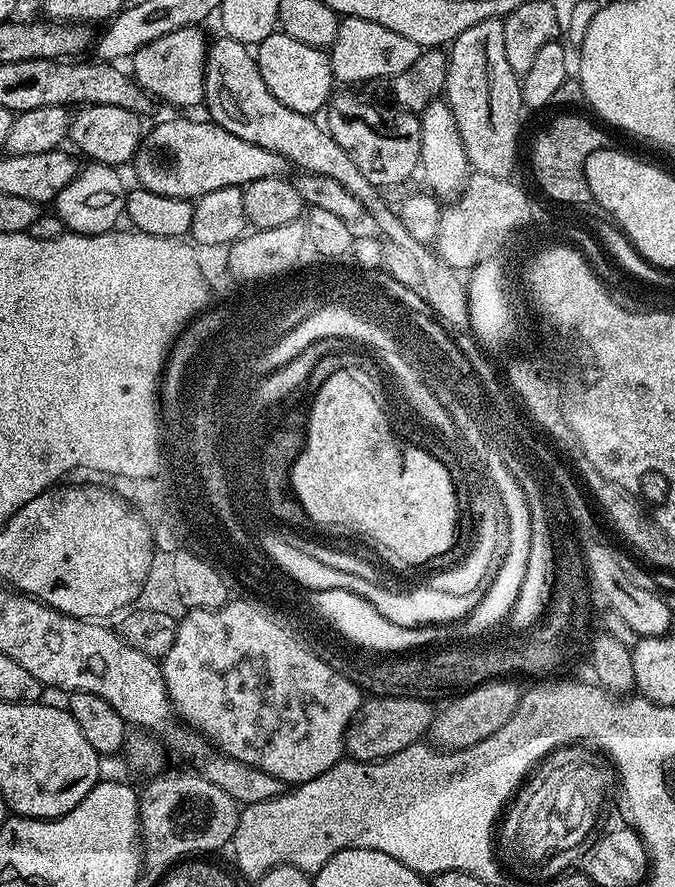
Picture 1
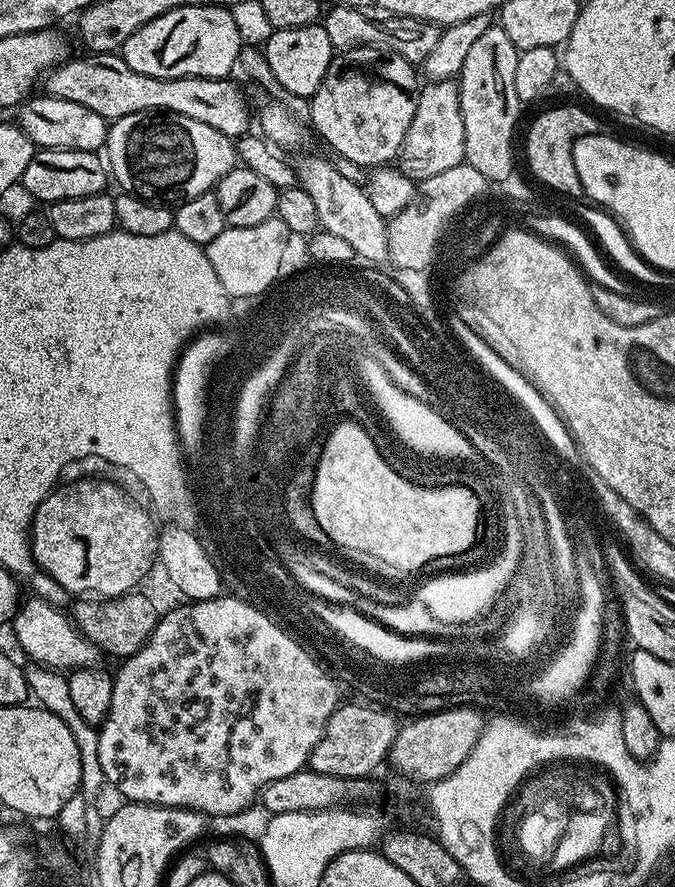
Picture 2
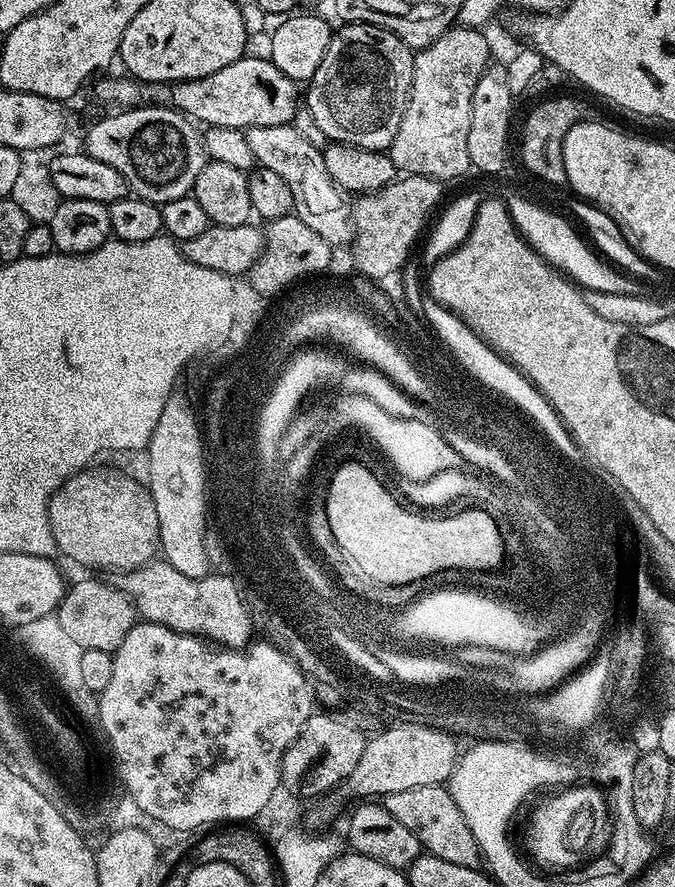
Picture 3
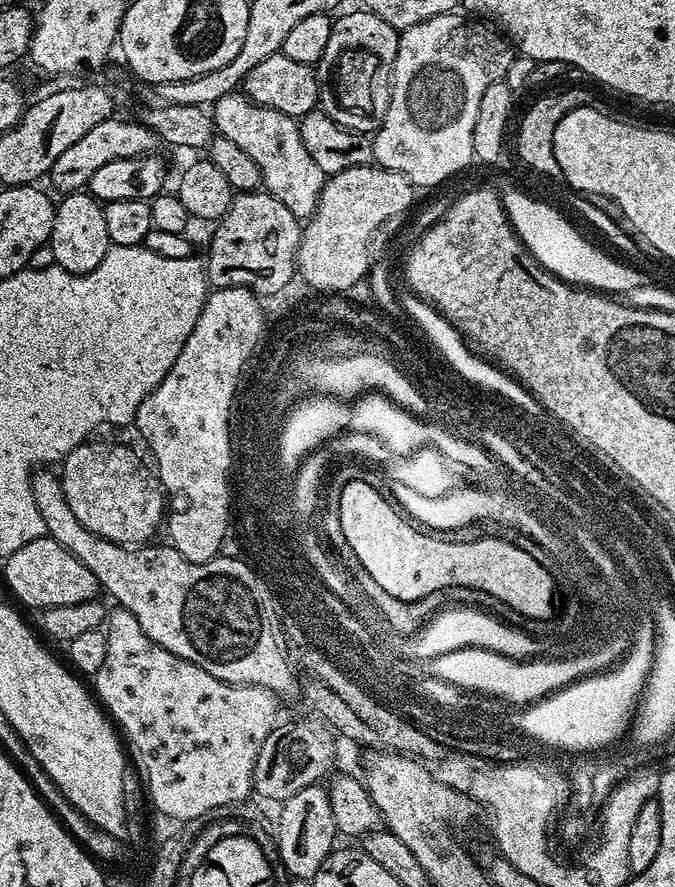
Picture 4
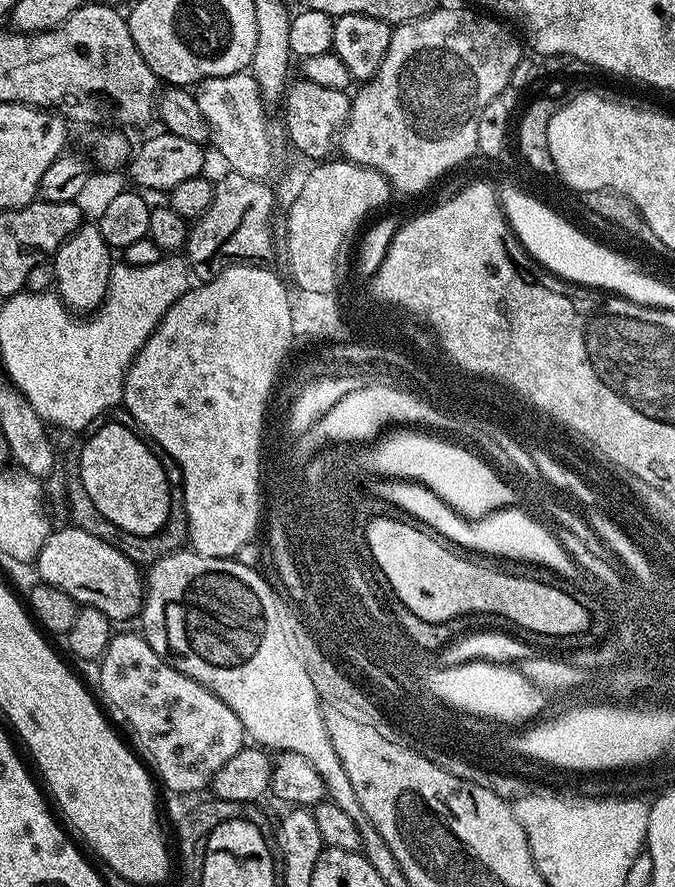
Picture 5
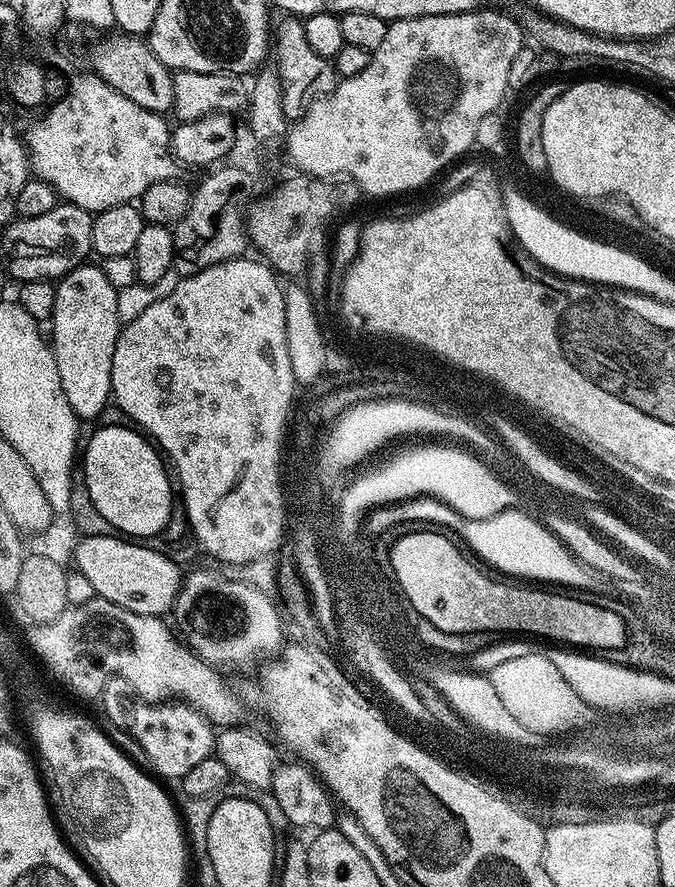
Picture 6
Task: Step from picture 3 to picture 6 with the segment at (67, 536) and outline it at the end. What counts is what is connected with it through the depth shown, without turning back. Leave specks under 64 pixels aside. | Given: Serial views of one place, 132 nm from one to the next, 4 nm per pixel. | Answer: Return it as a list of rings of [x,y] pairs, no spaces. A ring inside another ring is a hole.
[[[112,424],[109,428],[98,429],[89,438],[88,445],[82,448],[82,479],[109,529],[128,538],[159,537],[168,524],[172,509],[174,493],[170,490],[170,472],[161,453],[135,427],[127,427]]]

